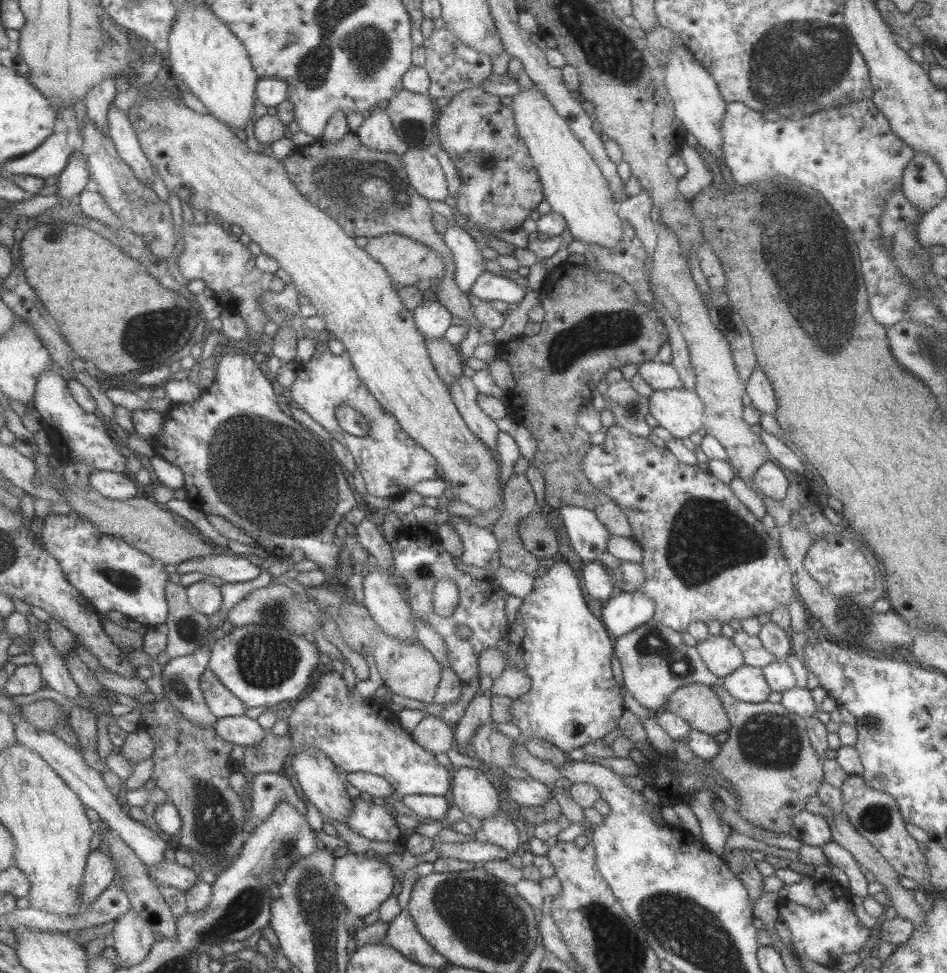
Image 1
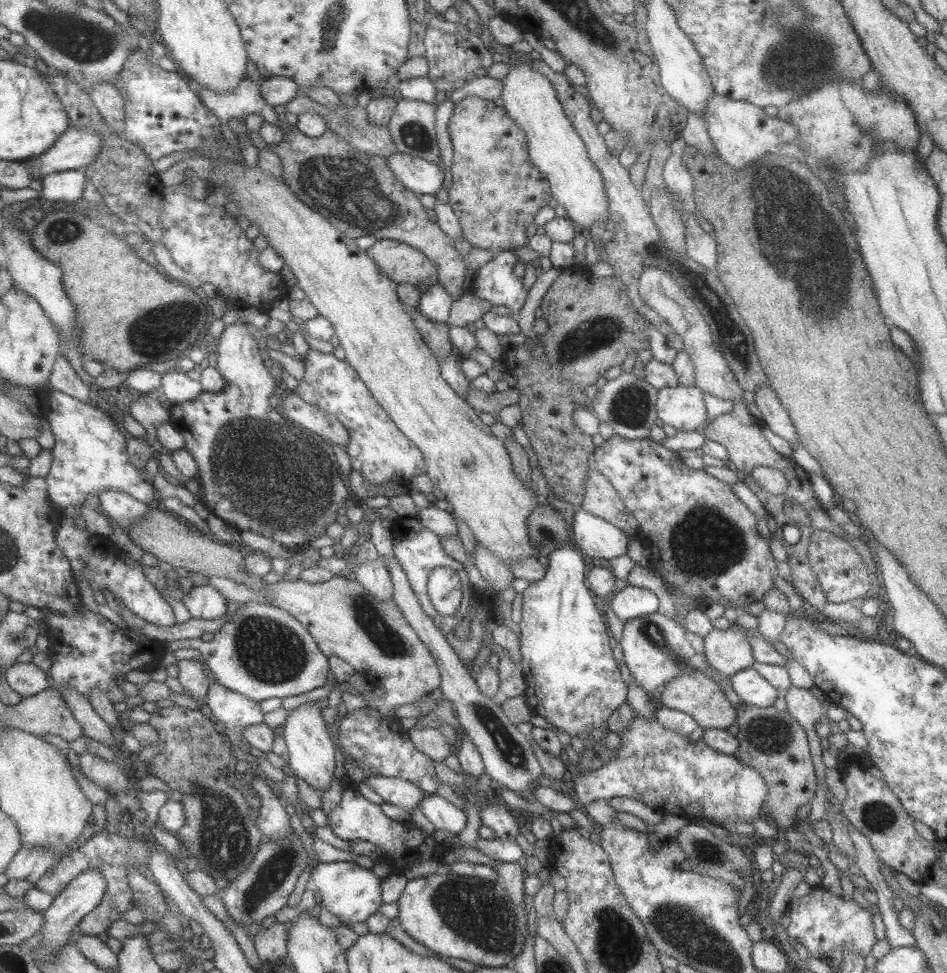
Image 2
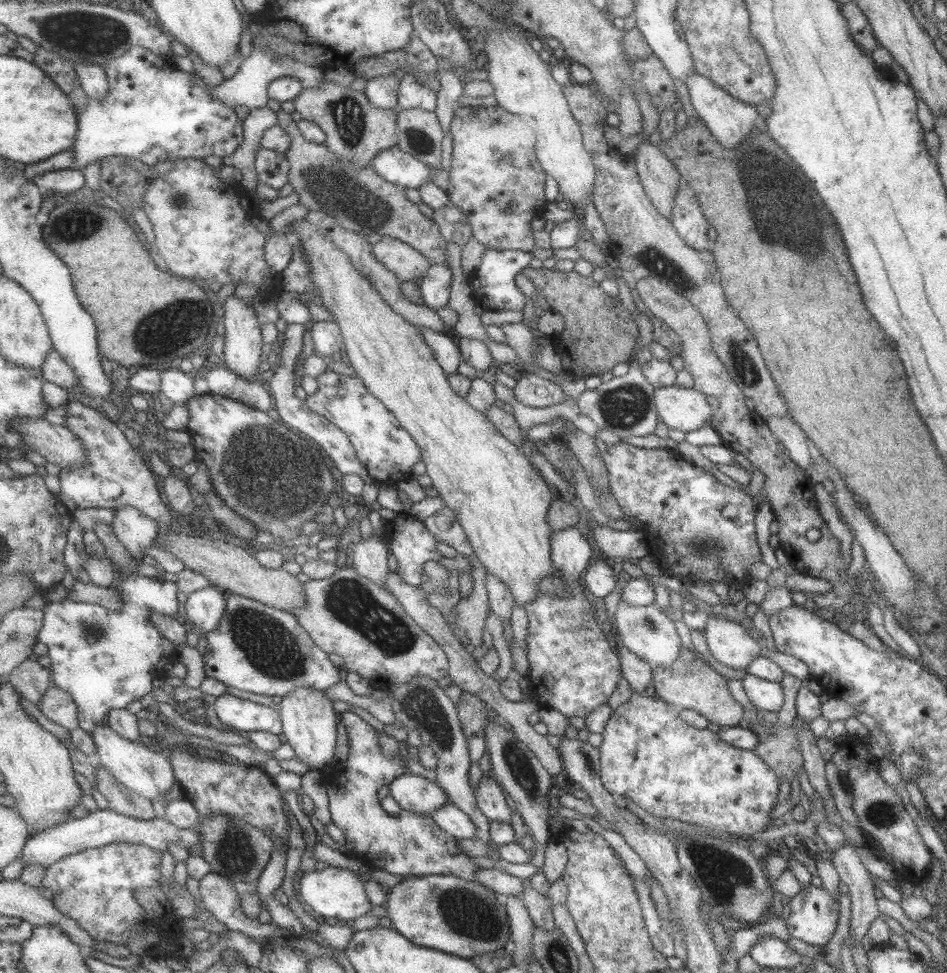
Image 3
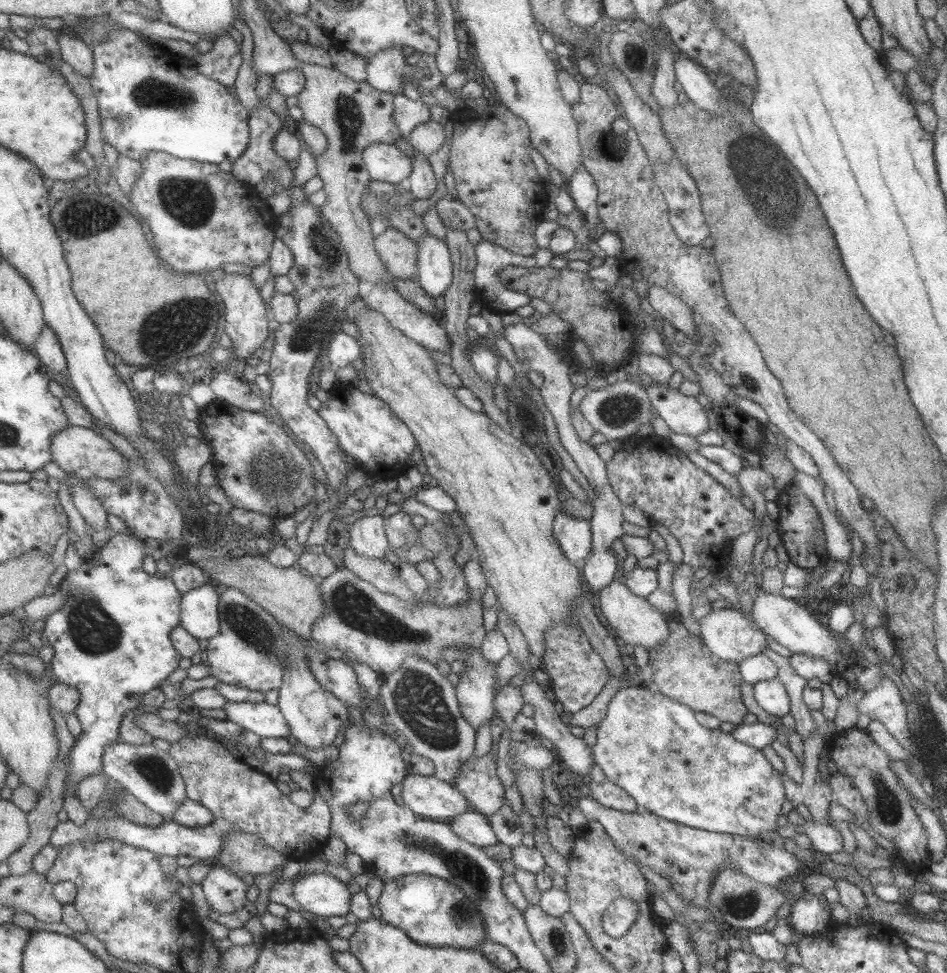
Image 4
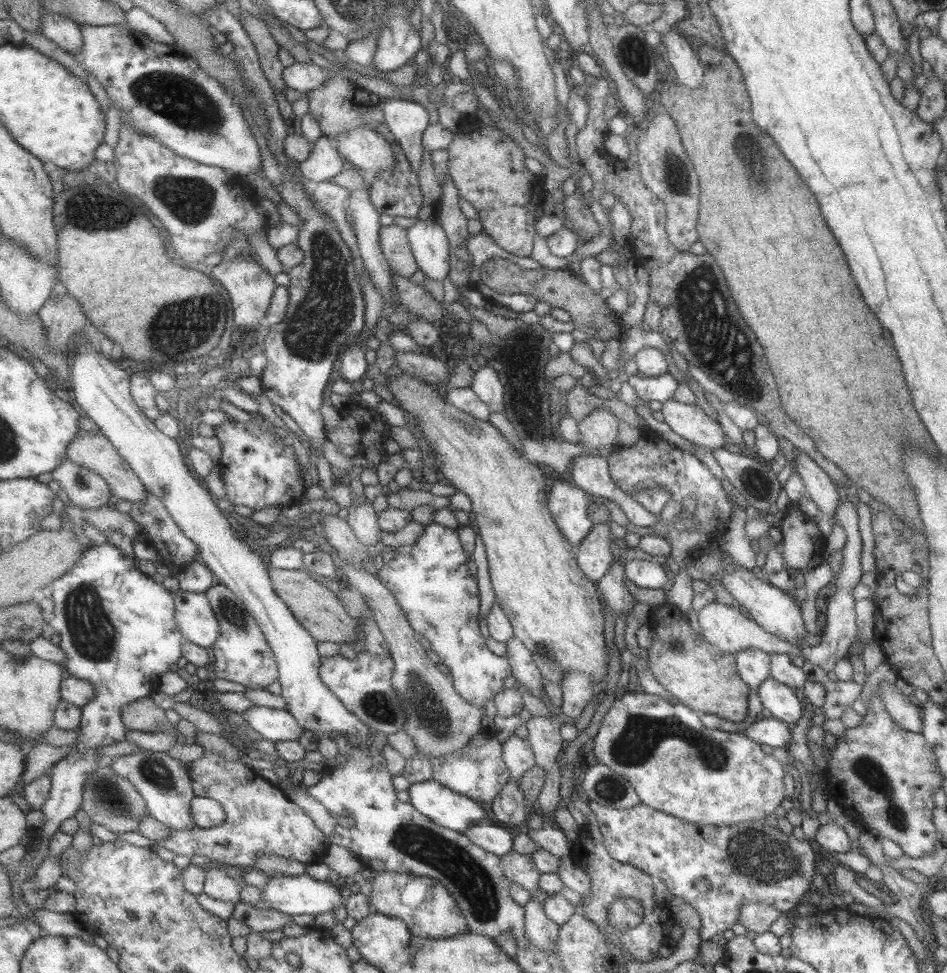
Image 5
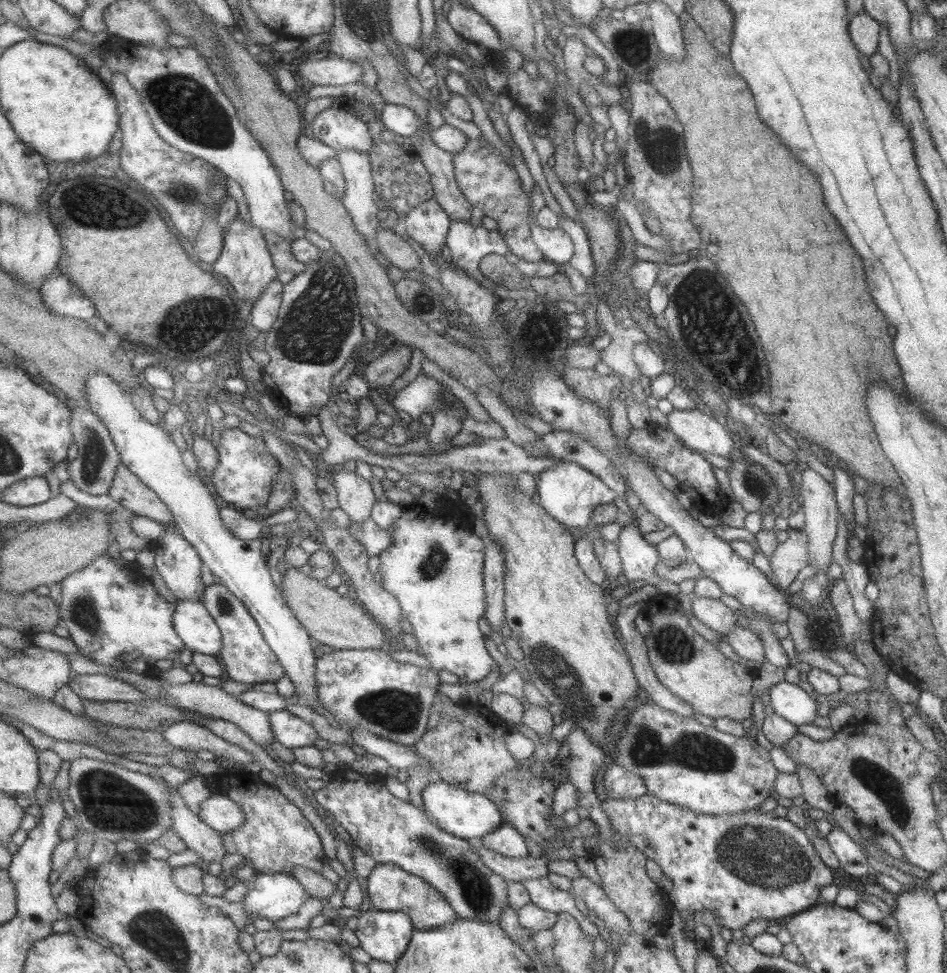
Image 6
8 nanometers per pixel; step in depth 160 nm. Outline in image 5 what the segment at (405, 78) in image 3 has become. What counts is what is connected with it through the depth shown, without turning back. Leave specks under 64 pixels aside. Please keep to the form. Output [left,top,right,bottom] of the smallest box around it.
[383,98,430,175]

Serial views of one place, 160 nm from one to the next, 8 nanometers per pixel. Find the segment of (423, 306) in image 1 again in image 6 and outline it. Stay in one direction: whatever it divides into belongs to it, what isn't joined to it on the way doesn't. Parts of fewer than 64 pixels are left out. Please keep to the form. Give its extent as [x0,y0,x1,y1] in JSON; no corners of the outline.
[402,199,451,256]

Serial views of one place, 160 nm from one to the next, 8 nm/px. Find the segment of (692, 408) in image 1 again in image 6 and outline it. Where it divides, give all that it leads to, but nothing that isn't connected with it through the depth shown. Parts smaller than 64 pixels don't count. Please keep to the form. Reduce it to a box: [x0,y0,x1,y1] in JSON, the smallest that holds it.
[666,408,737,458]

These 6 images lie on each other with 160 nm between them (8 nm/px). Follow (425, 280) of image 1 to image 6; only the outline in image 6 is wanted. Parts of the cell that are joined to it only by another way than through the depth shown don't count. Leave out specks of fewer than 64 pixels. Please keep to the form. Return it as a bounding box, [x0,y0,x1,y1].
[376,229,420,270]

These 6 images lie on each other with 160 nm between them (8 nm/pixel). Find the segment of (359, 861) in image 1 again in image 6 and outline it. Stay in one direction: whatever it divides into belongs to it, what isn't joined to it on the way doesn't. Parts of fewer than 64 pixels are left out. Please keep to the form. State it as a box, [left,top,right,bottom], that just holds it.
[241,873,311,922]

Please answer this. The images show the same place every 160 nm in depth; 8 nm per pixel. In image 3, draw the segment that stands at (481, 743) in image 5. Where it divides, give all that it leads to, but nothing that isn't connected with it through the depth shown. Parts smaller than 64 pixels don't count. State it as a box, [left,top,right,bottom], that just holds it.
[473,773,511,822]

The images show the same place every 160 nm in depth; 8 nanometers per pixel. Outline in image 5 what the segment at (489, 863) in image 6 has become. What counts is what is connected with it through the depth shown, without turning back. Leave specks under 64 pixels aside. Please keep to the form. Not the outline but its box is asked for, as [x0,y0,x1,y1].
[500,851,540,896]

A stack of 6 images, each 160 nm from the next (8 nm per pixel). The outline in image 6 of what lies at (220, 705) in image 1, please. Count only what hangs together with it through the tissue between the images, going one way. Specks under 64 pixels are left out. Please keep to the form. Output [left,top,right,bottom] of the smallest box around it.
[268,709,318,748]

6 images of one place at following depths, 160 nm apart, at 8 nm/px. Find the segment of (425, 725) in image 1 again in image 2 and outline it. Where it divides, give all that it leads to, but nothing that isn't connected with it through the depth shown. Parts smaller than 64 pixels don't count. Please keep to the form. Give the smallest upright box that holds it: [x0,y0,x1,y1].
[406,726,451,761]

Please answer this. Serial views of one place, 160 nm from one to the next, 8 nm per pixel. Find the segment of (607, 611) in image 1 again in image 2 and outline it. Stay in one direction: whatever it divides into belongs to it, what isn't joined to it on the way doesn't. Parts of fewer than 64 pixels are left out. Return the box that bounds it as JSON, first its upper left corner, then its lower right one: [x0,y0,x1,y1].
[608,585,657,621]

